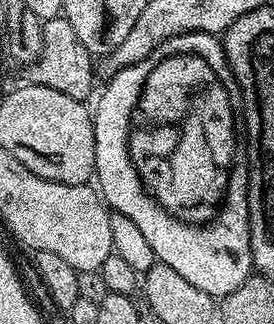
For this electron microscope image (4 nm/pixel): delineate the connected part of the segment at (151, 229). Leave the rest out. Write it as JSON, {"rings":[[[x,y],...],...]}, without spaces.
{"rings":[[[190,31],[184,35],[174,35],[172,39],[166,39],[161,45],[157,45],[157,49],[153,49],[153,53],[149,53],[149,57],[145,57],[141,61],[137,61],[133,65],[129,65],[125,69],[114,72],[110,76],[111,79],[107,83],[107,88],[103,91],[103,96],[99,99],[99,104],[93,107],[93,118],[95,121],[95,173],[94,178],[97,180],[97,190],[103,196],[104,203],[107,204],[111,211],[121,213],[125,217],[129,217],[129,221],[133,221],[137,225],[137,229],[141,229],[141,233],[145,237],[145,241],[149,241],[149,245],[153,245],[153,253],[156,260],[165,265],[169,265],[169,269],[177,269],[177,273],[181,273],[181,277],[185,277],[185,281],[189,281],[189,285],[197,285],[197,289],[205,289],[205,293],[209,293],[212,297],[222,297],[233,293],[233,289],[243,286],[243,282],[252,274],[251,266],[251,246],[249,245],[249,201],[247,200],[247,149],[242,142],[235,140],[235,127],[241,123],[241,100],[239,92],[235,85],[235,75],[231,71],[231,66],[227,63],[227,58],[223,52],[222,42],[216,36],[206,35],[203,31]]]}

